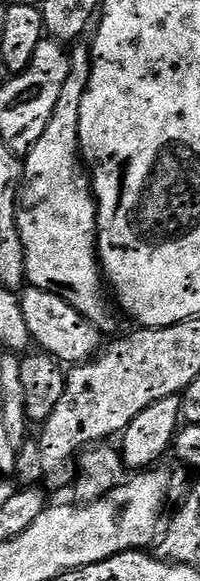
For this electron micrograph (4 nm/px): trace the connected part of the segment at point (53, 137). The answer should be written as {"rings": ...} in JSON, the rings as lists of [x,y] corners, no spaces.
{"rings":[[[74,45],[69,54],[67,80],[63,80],[59,104],[55,104],[55,112],[51,112],[51,124],[47,124],[43,136],[39,136],[29,153],[24,155],[21,187],[17,193],[17,227],[23,240],[28,285],[58,294],[71,304],[71,308],[87,316],[91,324],[105,332],[113,318],[109,315],[109,302],[105,299],[107,286],[103,281],[101,263],[97,260],[97,199],[93,196],[91,179],[79,153],[79,104],[83,102],[83,92],[89,83],[91,65],[90,47],[81,45]]]}

